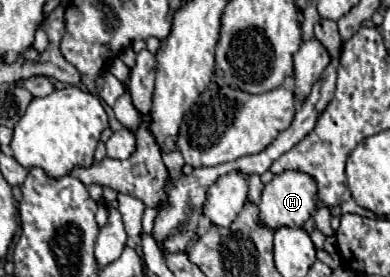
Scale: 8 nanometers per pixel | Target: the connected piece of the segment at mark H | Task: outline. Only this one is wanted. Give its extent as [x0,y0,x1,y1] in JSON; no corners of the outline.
[259,172,315,230]

